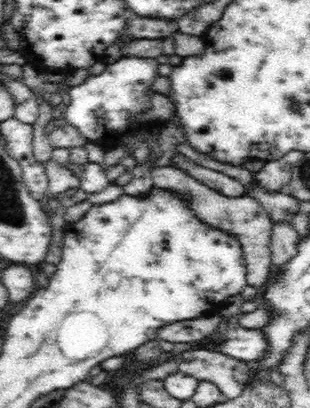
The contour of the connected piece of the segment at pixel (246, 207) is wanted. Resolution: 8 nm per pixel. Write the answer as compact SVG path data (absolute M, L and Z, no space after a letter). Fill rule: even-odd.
M172 165L152 168L151 177L156 187L180 193L182 199L188 201L188 207L194 211L194 215L200 221L213 229L227 232L236 238L236 242L241 244L244 253L247 285L261 287L268 278L272 277L270 236L272 236L273 222L265 208L255 198L246 194L238 196L238 198L224 196L218 191L204 186L187 172L174 168Z

